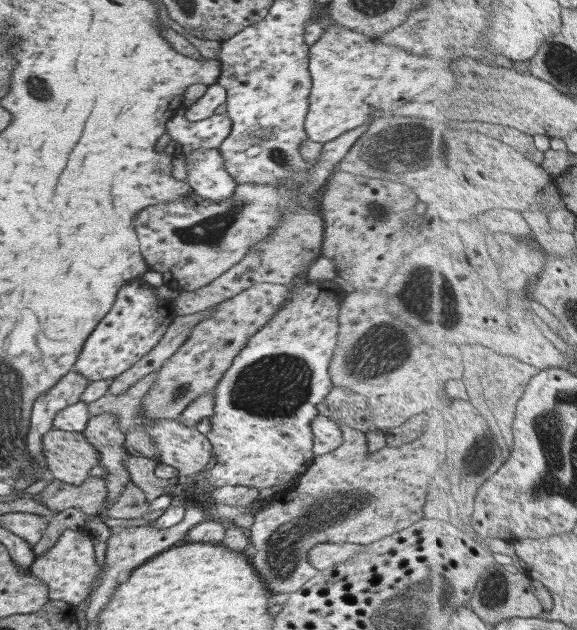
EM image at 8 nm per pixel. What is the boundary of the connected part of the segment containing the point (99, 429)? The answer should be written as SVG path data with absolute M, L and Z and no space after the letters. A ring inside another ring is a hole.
M104 413L90 418L86 429L82 431L100 454L100 465L106 471L103 477L106 479L108 504L114 504L124 492L124 486L130 482L130 475L124 467L124 460L129 455L124 446L126 436L116 421L113 414Z

